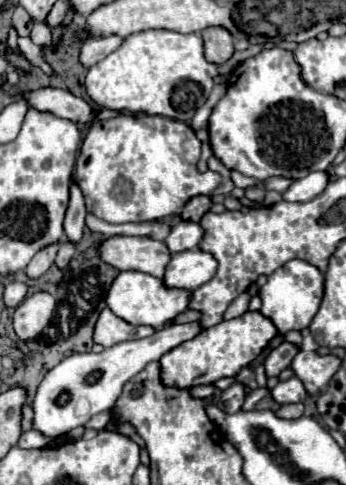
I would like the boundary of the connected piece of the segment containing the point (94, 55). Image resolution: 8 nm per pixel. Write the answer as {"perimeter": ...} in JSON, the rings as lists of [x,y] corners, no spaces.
{"perimeter":[[[89,37],[79,53],[79,61],[83,67],[91,67],[95,63],[99,63],[101,59],[105,59],[109,53],[113,53],[119,45],[121,45],[121,37]]]}

